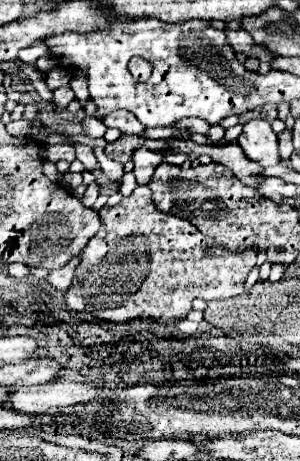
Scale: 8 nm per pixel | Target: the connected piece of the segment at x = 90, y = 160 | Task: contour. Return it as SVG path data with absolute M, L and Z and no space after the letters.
M76 145L76 159L84 163L86 171L94 171L98 167L98 159L92 153L92 147L88 147L88 145Z

